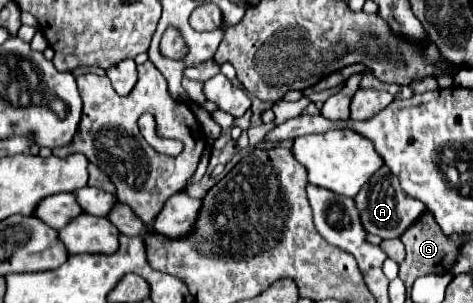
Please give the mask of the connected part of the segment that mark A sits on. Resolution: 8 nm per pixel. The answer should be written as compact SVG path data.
M381 166L377 170L377 174L373 174L369 178L369 182L365 182L365 186L357 192L357 196L353 196L353 200L359 210L365 232L377 234L381 238L399 238L403 234L403 230L409 228L425 212L425 204L421 204L417 198L411 198L409 194L405 194L399 186L397 176L393 176L387 166Z

